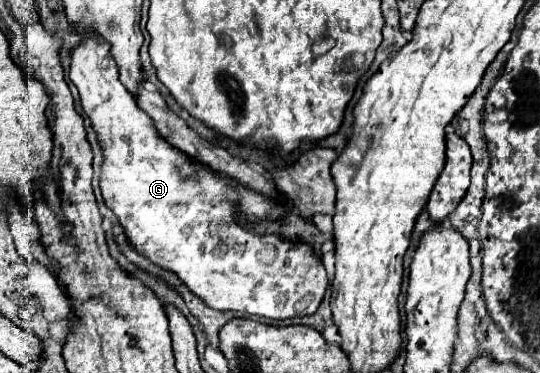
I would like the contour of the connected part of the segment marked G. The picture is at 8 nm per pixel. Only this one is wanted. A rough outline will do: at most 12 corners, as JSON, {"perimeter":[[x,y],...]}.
{"perimeter":[[78,33],[70,81],[128,243],[210,309],[312,315],[274,199],[186,159]]}

